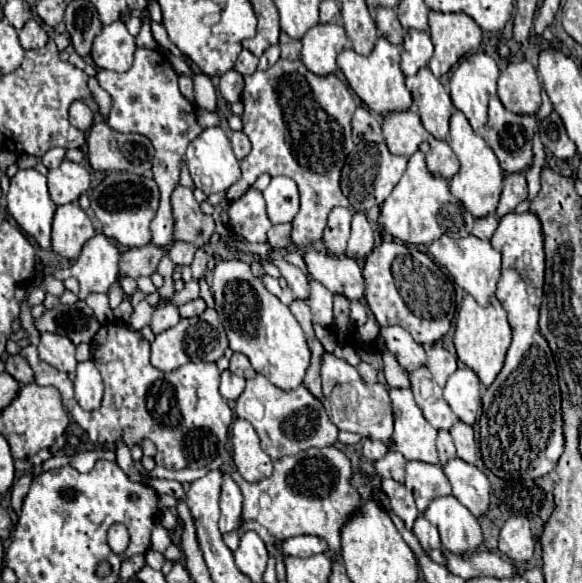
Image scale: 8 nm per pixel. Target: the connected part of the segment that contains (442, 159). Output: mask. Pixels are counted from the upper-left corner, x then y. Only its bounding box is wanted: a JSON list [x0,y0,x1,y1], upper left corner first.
[381,109,459,181]

